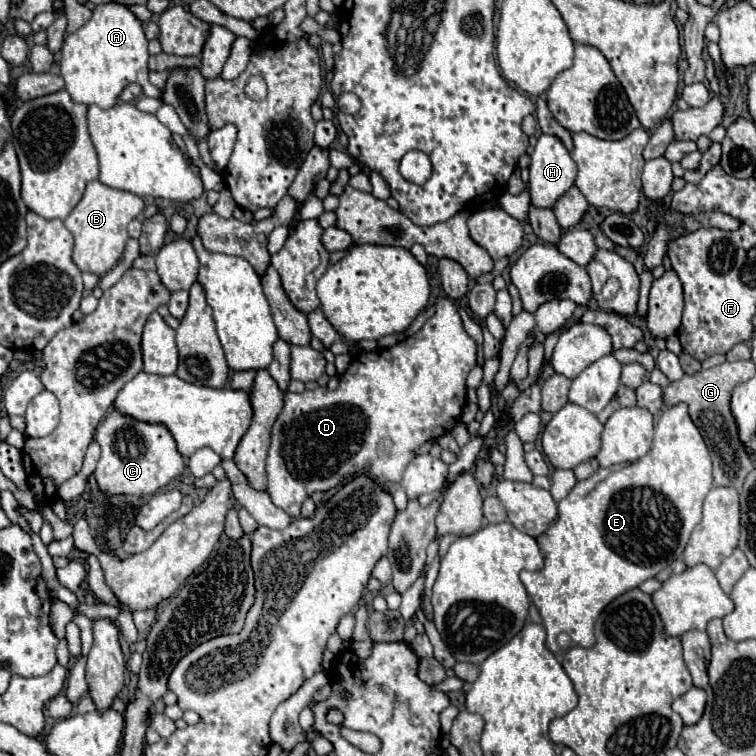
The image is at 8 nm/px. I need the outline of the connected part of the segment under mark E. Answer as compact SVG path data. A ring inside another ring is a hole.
M677 404L677 406L671 406L667 408L659 420L655 422L655 438L653 438L653 448L649 450L649 454L645 454L643 458L639 458L637 462L631 462L631 464L623 464L615 470L597 470L591 478L587 480L581 480L577 482L577 486L559 502L559 518L557 522L547 530L543 532L539 538L537 538L537 544L541 548L541 554L545 558L545 568L541 572L523 572L521 574L521 582L531 598L531 602L537 606L541 618L543 618L543 626L547 630L547 648L551 652L559 652L569 649L572 646L593 646L595 644L595 634L593 634L593 626L595 626L595 620L597 616L603 612L603 608L615 600L615 596L621 596L623 592L629 592L631 588L637 588L639 584L643 584L645 580L653 578L657 572L661 572L663 568L667 568L673 560L679 560L683 550L685 550L685 544L689 540L689 534L691 530L699 524L701 520L701 508L703 508L703 500L707 496L707 492L713 488L713 476L711 476L711 458L709 458L709 450L703 442L703 436L699 434L699 428L693 424L693 420L689 418L689 412L687 412L687 404Z

